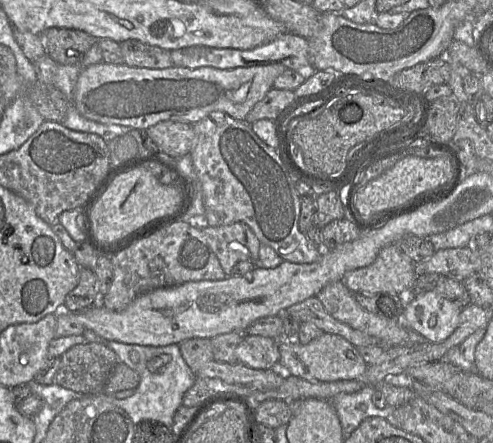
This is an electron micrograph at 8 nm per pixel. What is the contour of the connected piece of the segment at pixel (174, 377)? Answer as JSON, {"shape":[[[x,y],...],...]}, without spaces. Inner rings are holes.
{"shape":[[[85,329],[83,334],[88,343],[102,343],[113,350],[119,362],[125,363],[131,369],[139,374],[140,382],[132,396],[124,399],[111,397],[111,401],[127,412],[134,424],[141,420],[155,420],[163,423],[167,427],[171,427],[173,417],[176,410],[182,405],[182,397],[184,393],[195,383],[195,373],[186,364],[181,355],[179,344],[170,344],[167,346],[145,346],[138,344],[125,344],[117,341],[106,340],[95,332]],[[131,351],[139,354],[139,361],[134,362],[130,358]],[[155,356],[160,356],[162,365],[155,370]]]}

